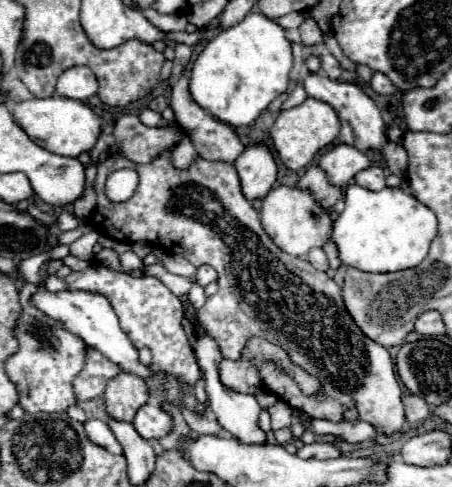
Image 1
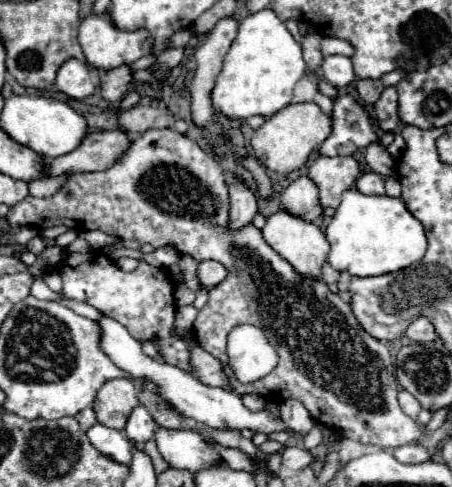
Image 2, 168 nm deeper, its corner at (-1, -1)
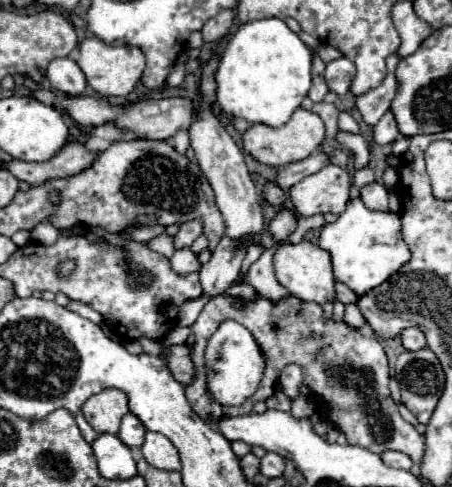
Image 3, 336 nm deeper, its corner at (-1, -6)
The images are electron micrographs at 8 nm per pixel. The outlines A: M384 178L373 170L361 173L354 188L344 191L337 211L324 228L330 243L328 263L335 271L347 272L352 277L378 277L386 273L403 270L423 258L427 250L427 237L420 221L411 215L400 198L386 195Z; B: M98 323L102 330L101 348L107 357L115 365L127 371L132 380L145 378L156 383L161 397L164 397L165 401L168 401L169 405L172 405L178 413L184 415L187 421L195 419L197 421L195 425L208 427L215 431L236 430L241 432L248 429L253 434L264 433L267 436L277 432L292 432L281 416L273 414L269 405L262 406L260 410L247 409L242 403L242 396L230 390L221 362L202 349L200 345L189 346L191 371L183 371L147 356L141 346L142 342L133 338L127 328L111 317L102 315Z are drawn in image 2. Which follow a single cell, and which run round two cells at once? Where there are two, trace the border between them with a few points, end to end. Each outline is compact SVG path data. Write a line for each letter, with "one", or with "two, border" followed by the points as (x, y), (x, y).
A: two, border (354, 188), (364, 194), (385, 194)
B: two, border (191, 371), (202, 383), (220, 386), (229, 390)

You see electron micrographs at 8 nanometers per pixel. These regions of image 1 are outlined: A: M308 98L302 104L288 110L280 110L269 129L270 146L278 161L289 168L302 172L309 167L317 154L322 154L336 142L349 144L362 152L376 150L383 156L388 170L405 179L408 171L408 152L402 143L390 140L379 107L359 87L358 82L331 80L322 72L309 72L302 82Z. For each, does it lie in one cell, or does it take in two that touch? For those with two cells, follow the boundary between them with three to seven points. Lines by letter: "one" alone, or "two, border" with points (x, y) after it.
A: two, border (308, 97), (315, 97), (325, 101), (339, 117), (340, 128), (337, 141)

